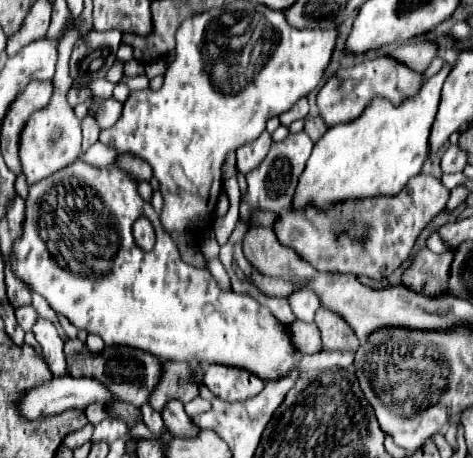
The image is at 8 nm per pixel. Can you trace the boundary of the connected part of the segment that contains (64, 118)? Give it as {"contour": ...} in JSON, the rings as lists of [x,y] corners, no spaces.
{"contour":[[[77,29],[67,31],[67,37],[59,43],[57,73],[53,77],[53,97],[51,97],[49,105],[41,111],[35,111],[21,129],[19,161],[21,161],[21,169],[23,169],[23,175],[25,175],[29,185],[57,173],[59,169],[77,161],[79,155],[81,155],[81,123],[79,123],[79,119],[75,117],[73,109],[69,107],[69,103],[65,99],[67,91],[73,85],[73,79],[69,77],[69,57],[71,57],[71,49],[77,41],[79,41]]]}

